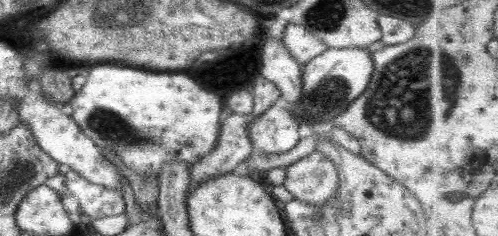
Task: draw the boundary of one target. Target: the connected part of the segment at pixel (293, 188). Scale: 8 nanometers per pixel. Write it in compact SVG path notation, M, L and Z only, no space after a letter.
M314 151L285 167L282 186L296 200L313 207L328 206L337 187L337 170L324 154Z

